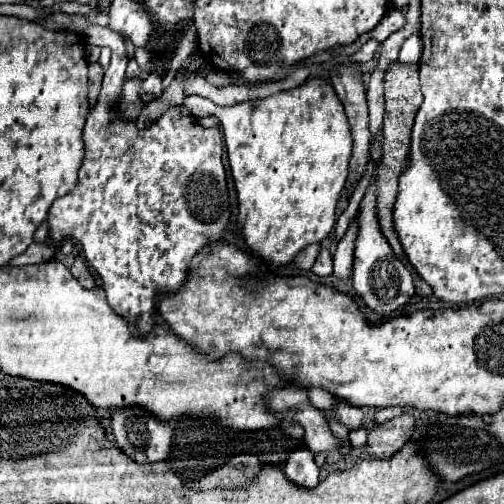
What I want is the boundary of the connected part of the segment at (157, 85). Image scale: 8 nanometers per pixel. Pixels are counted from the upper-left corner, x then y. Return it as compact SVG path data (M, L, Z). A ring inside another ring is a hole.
M150 74L142 84L142 102L150 102L158 96L162 96L162 78L156 74Z

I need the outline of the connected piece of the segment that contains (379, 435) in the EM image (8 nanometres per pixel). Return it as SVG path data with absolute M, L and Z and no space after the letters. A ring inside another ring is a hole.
M402 414L382 424L374 424L372 428L368 428L368 442L364 450L378 460L386 460L394 456L412 436L414 422L416 420L412 414Z

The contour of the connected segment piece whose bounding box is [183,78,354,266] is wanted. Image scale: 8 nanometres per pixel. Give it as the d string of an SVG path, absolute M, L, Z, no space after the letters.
M310 78L304 84L276 92L268 98L238 102L234 106L216 106L207 98L191 95L183 103L196 118L218 116L224 134L226 152L238 190L238 220L246 244L266 262L288 264L308 244L322 242L336 222L336 202L348 178L352 158L352 132L340 98L322 78Z

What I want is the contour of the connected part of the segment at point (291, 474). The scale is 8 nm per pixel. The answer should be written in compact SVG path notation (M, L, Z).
M298 446L290 452L288 460L284 462L284 474L294 484L300 484L304 488L314 488L320 482L320 470L308 446Z

